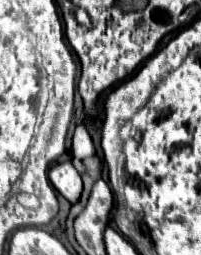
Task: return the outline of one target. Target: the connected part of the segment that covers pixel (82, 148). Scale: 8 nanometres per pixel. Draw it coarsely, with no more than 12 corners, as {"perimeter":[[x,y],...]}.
{"perimeter":[[77,124],[71,138],[71,156],[95,156],[91,136]]}

